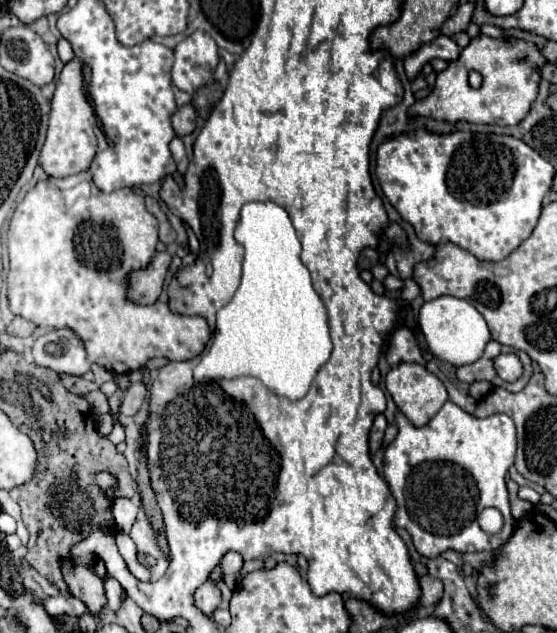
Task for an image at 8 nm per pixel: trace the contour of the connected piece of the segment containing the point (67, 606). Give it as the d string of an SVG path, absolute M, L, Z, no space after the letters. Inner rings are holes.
M52 596L52 598L40 598L40 604L50 616L60 616L60 614L74 614L82 616L88 614L88 606L78 600L78 598L64 598L64 596Z

